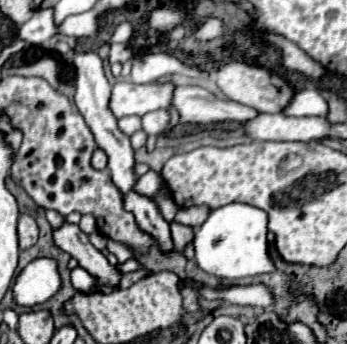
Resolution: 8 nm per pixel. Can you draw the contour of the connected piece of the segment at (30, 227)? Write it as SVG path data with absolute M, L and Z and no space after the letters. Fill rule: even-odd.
M20 215L18 241L20 241L20 249L28 249L38 241L38 225L36 225L32 215Z

